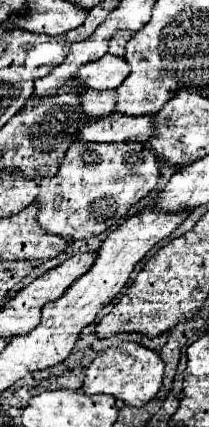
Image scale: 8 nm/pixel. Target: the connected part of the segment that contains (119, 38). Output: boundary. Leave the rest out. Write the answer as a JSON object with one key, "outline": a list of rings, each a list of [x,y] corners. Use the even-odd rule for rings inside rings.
{"outline":[[[118,30],[118,32],[110,38],[108,54],[112,54],[112,56],[122,56],[122,54],[124,54],[124,46],[126,46],[126,42],[130,40],[130,36],[132,36],[130,30]]]}

